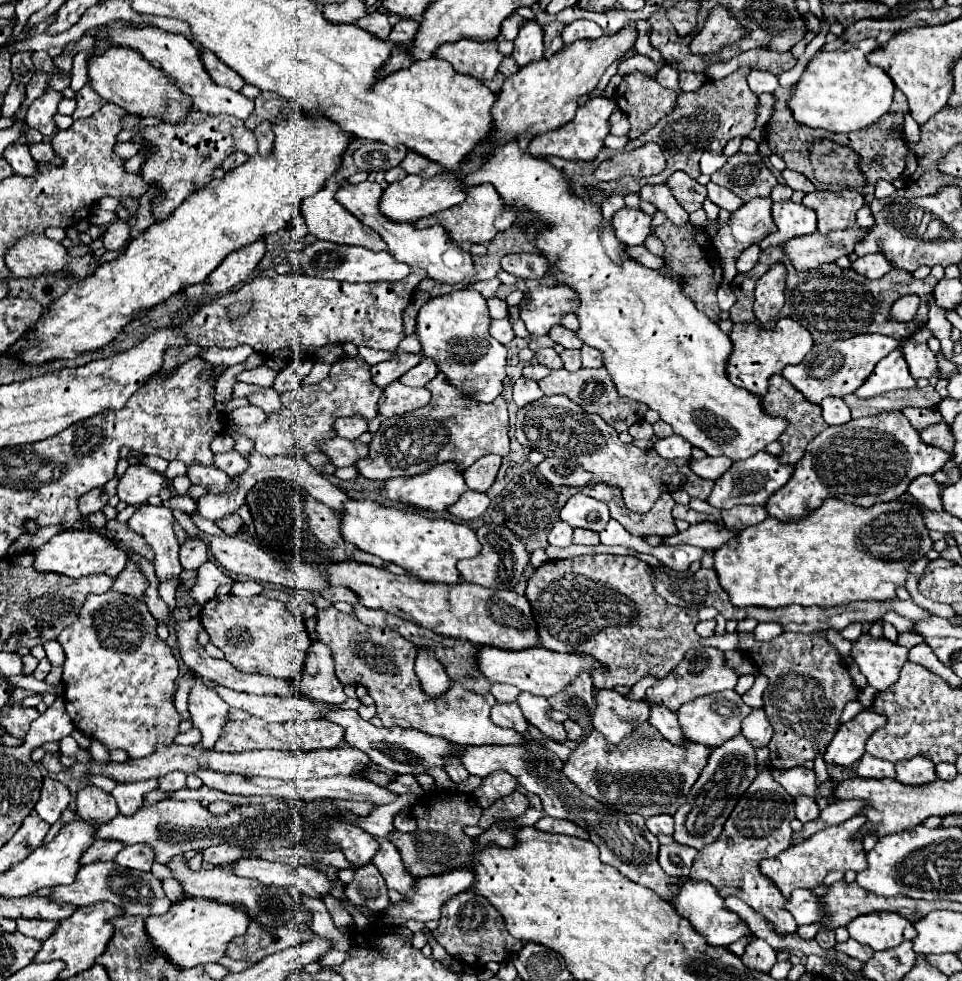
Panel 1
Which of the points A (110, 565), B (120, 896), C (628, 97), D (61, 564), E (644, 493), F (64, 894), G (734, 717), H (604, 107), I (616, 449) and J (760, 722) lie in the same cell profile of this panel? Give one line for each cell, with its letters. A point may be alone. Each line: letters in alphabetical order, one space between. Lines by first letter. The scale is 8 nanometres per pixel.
A D
B F
C
E I
G
H
J

